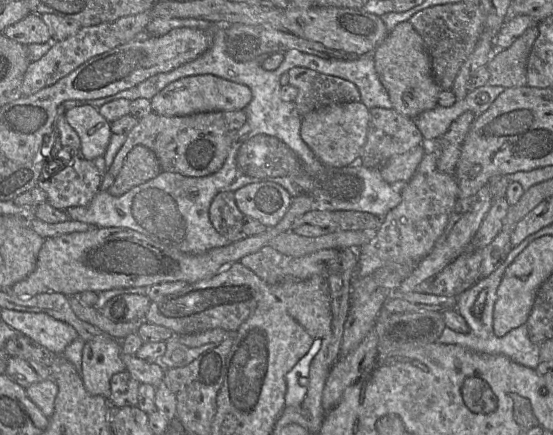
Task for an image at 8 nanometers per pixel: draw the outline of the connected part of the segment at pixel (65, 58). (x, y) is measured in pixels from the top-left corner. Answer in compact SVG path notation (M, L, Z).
M100 23L94 26L81 27L75 35L62 41L53 42L52 47L44 56L29 64L21 85L22 96L30 96L55 84L87 60L123 44L113 33L110 24Z

